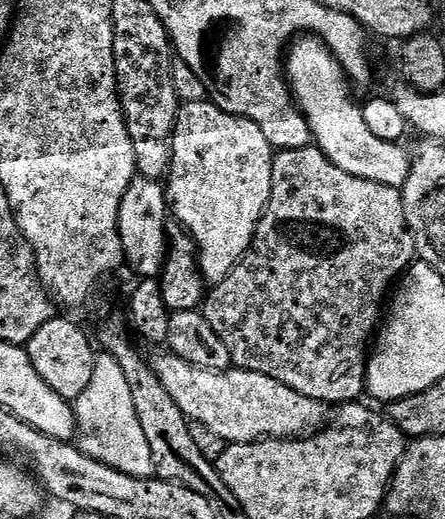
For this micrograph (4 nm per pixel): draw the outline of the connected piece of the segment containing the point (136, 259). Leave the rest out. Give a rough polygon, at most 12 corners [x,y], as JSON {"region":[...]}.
{"region":[[137,175],[116,223],[137,277],[164,269],[165,185]]}

